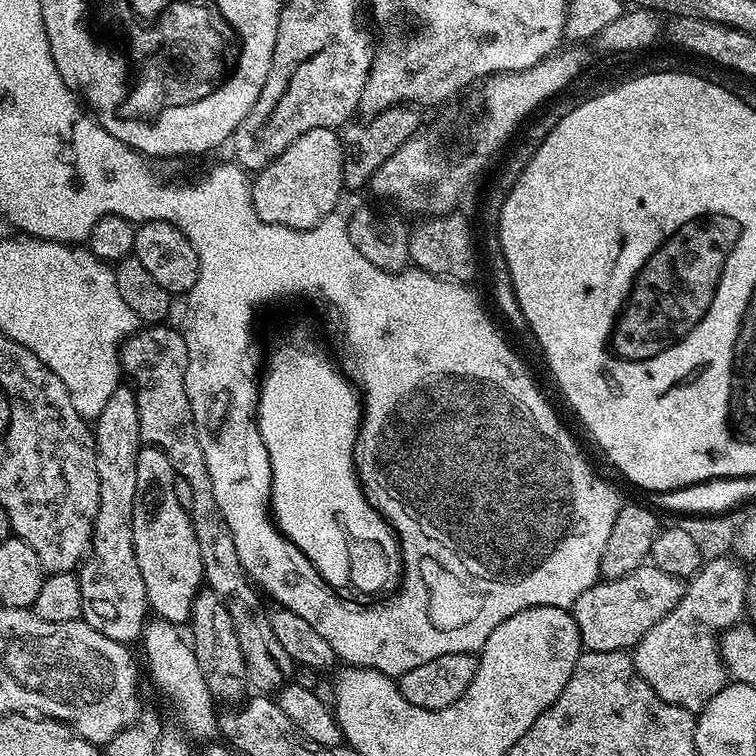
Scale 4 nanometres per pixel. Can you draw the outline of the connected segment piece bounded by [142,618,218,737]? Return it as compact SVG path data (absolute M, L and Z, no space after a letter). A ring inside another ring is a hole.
M152 618L145 623L144 630L142 633L142 645L144 644L144 656L146 659L148 659L148 668L146 664L146 672L148 675L148 672L150 675L152 675L152 680L154 683L157 684L158 687L161 688L162 691L165 692L166 695L169 696L170 699L172 699L172 704L174 707L176 707L176 712L178 715L181 716L182 719L184 719L184 724L186 727L189 728L190 731L193 732L196 736L212 736L215 737L218 732L218 710L217 707L214 705L214 701L212 698L212 695L210 694L210 690L206 686L206 678L202 678L202 670L198 667L198 658L194 658L194 650L192 649L192 645L190 643L189 637L187 635L184 636L179 627L177 625L171 624L170 622L166 622L165 620L161 620L159 618Z

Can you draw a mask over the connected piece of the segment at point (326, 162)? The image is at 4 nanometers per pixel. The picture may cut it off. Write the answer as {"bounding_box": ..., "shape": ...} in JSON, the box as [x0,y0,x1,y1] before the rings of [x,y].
{"bounding_box":[252,129,345,228],"shape":[[[333,129],[306,130],[302,138],[290,142],[274,162],[255,173],[252,182],[252,205],[262,218],[274,226],[313,228],[322,218],[337,211],[340,192],[345,191],[342,178],[344,146]]]}

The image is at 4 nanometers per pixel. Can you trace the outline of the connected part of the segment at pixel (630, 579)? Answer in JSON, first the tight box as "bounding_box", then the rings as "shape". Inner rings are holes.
{"bounding_box":[570,562,685,652],"shape":[[[645,562],[640,568],[630,570],[630,574],[622,574],[622,578],[613,580],[601,579],[594,586],[590,586],[579,596],[570,609],[574,622],[578,626],[581,645],[590,652],[623,652],[636,647],[636,643],[654,626],[654,622],[662,622],[674,606],[682,598],[685,581],[674,574],[666,574],[666,570],[657,568],[651,562]]]}

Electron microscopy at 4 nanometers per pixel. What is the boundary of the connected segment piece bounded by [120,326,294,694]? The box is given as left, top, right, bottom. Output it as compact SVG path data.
M144 326L132 333L120 346L120 367L128 376L138 402L140 438L145 445L162 450L170 458L177 476L184 478L191 487L193 501L188 516L194 526L194 538L198 538L198 550L202 554L204 584L211 588L230 610L234 622L234 634L242 646L242 658L246 658L247 683L264 694L272 694L289 683L294 676L290 654L282 650L274 629L267 618L260 616L262 596L238 562L238 550L234 547L234 534L214 502L214 486L210 482L210 470L206 470L206 454L198 442L198 430L194 426L194 414L190 410L190 398L186 398L186 342L179 327Z

